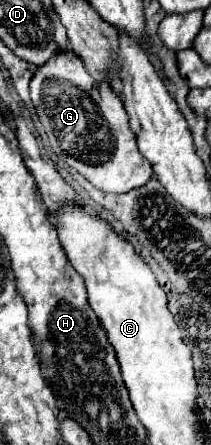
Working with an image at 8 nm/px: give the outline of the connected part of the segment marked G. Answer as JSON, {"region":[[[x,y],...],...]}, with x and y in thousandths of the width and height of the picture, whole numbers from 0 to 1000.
{"region":[[[265,115],[265,124],[227,133],[227,142],[190,146],[142,182],[142,218],[218,290],[256,348],[313,371],[351,375],[370,389],[389,389],[445,420],[512,434],[597,434],[635,420],[682,416],[720,398],[720,371],[654,339],[645,308],[607,285],[607,258],[588,249],[578,222],[559,218],[559,209],[531,204],[531,196],[502,182],[455,187],[436,169],[417,169],[398,137],[360,119]]]}

